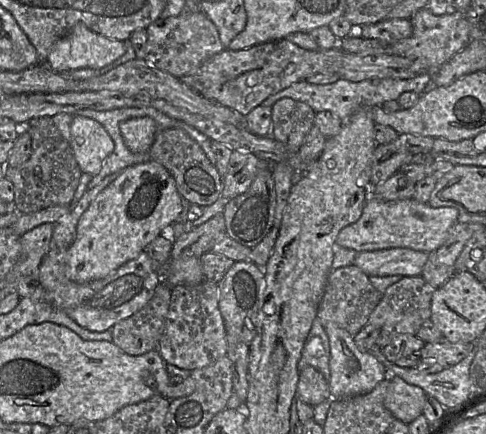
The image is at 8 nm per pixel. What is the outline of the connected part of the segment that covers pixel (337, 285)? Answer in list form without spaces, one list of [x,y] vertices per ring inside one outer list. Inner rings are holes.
[[[355,265],[340,267],[332,270],[328,276],[316,318],[323,327],[327,323],[334,323],[354,337],[367,324],[370,314],[382,296],[360,268]]]

